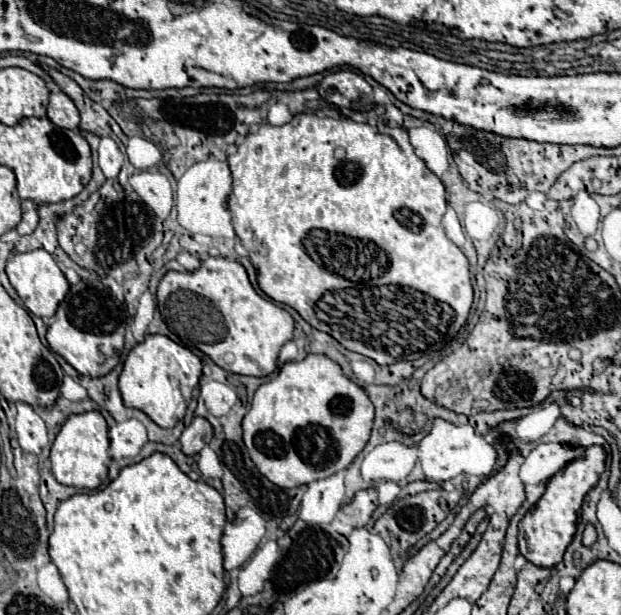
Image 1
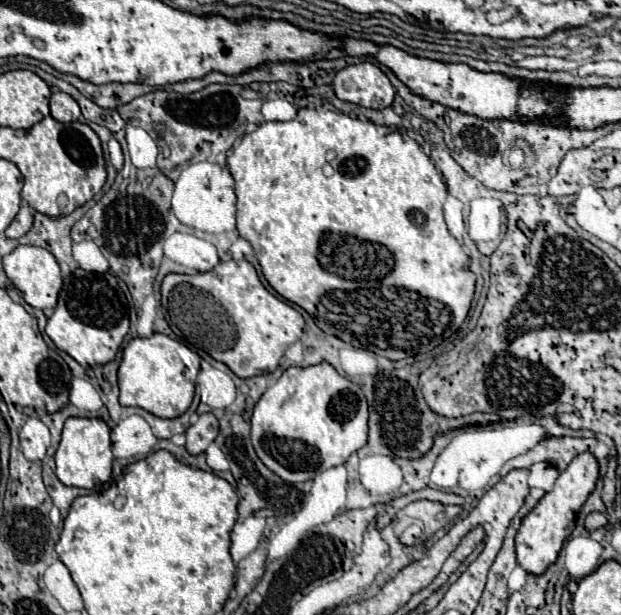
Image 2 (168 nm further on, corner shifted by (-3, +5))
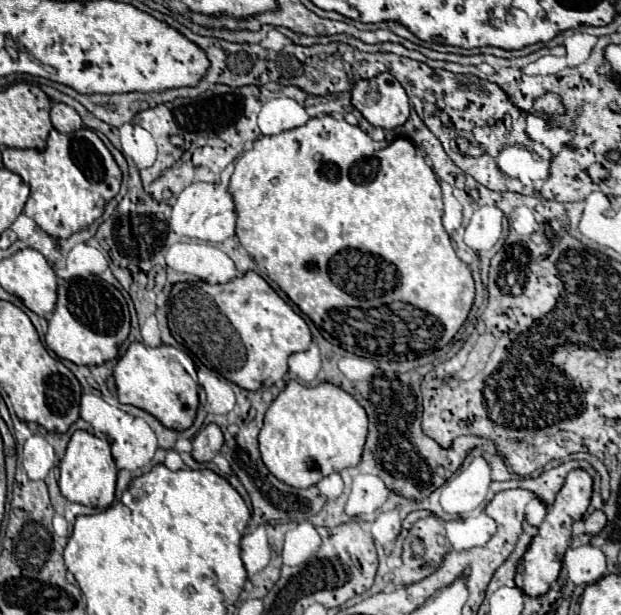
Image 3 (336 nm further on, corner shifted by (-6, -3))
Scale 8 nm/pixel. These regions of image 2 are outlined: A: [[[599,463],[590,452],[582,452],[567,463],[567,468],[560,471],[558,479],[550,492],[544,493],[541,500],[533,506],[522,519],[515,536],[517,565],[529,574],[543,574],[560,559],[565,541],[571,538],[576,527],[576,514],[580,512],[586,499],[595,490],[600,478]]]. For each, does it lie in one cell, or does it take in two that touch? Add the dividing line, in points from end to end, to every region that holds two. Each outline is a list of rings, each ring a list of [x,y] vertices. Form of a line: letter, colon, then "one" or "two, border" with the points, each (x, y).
A: one

